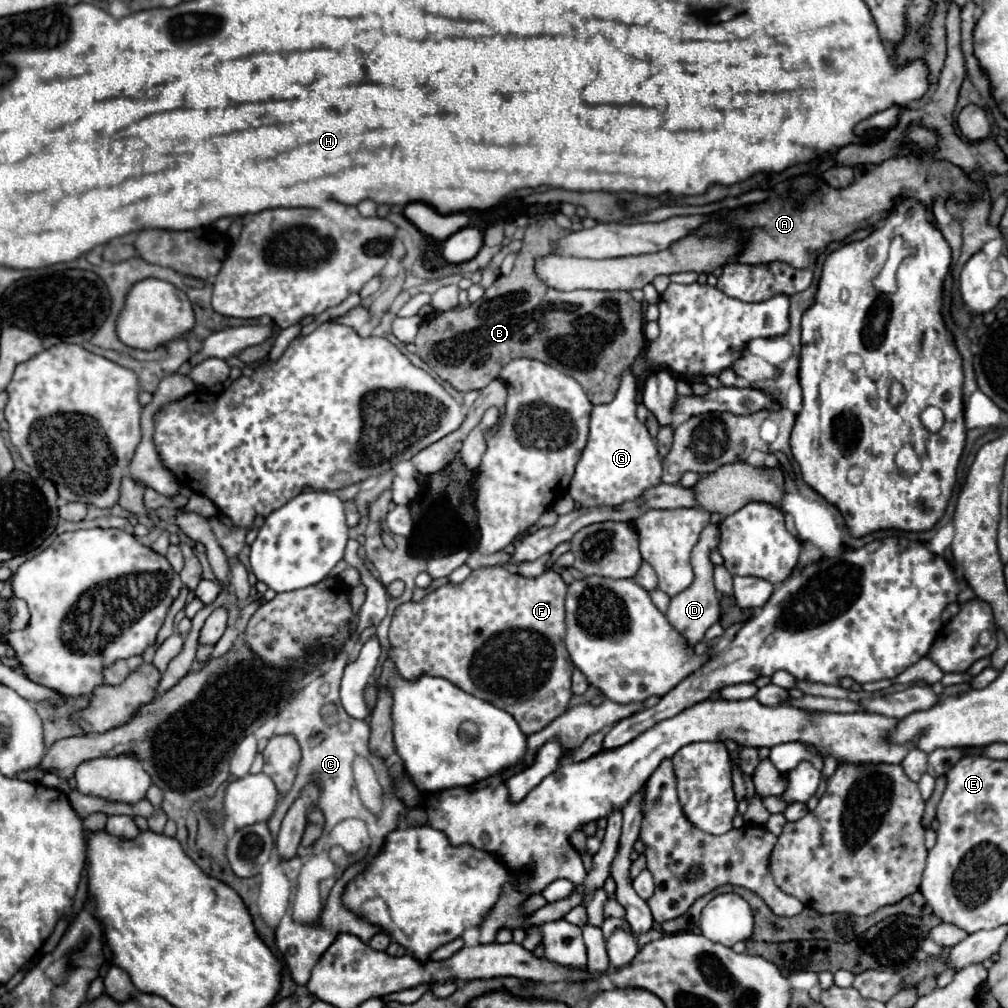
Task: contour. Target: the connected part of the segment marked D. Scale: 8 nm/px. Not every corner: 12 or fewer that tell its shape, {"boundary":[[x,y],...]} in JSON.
{"boundary":[[718,525],[692,549],[694,581],[670,599],[668,623],[696,645],[720,619],[710,551]]}

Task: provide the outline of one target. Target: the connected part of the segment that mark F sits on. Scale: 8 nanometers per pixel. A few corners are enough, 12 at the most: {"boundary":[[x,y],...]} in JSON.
{"boundary":[[478,567],[392,617],[402,677],[532,735],[564,713],[566,583]]}

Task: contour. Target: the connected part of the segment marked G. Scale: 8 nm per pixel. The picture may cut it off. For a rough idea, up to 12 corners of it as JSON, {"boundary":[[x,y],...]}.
{"boundary":[[628,369],[594,405],[568,493],[620,505],[658,485],[662,463],[636,417]]}

